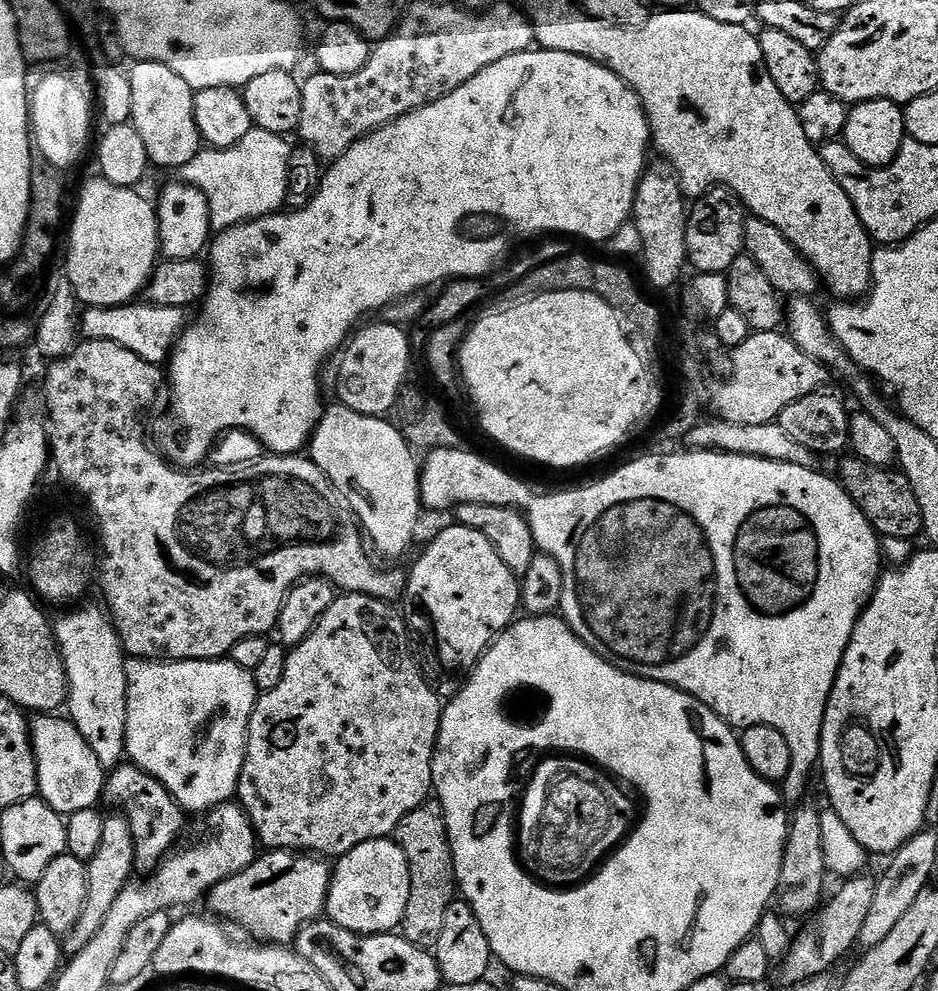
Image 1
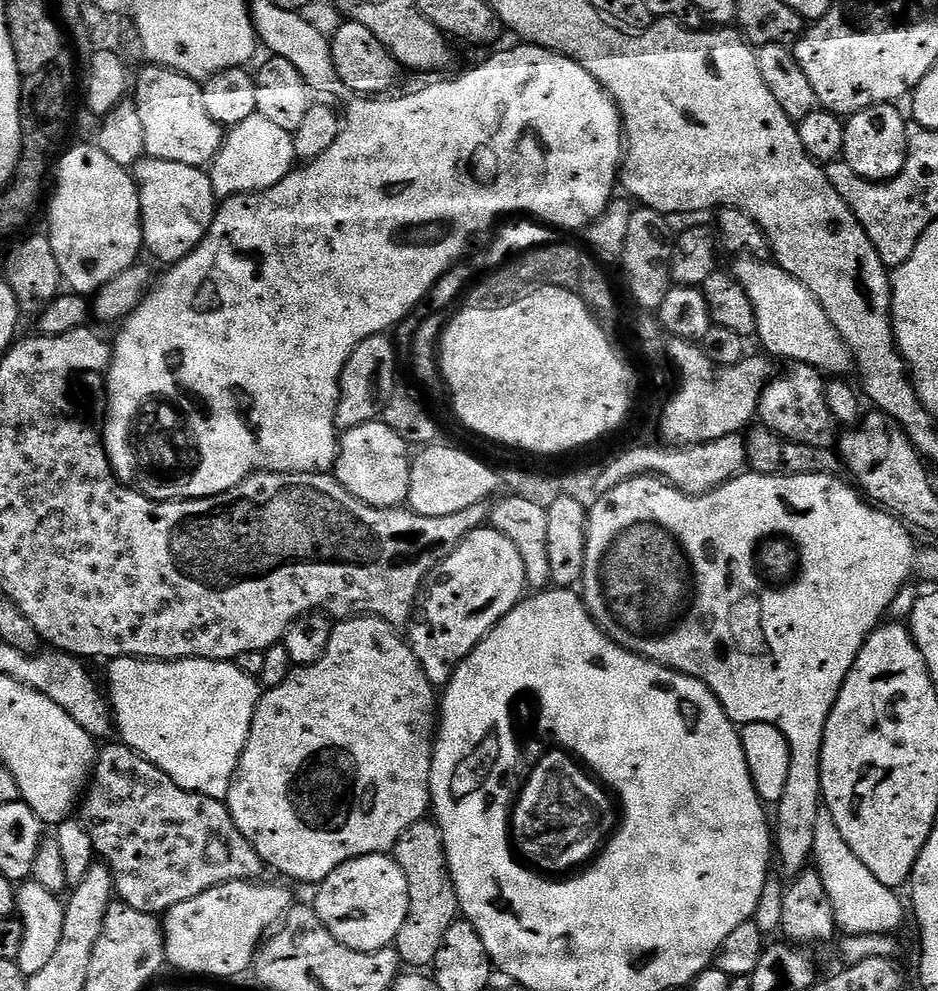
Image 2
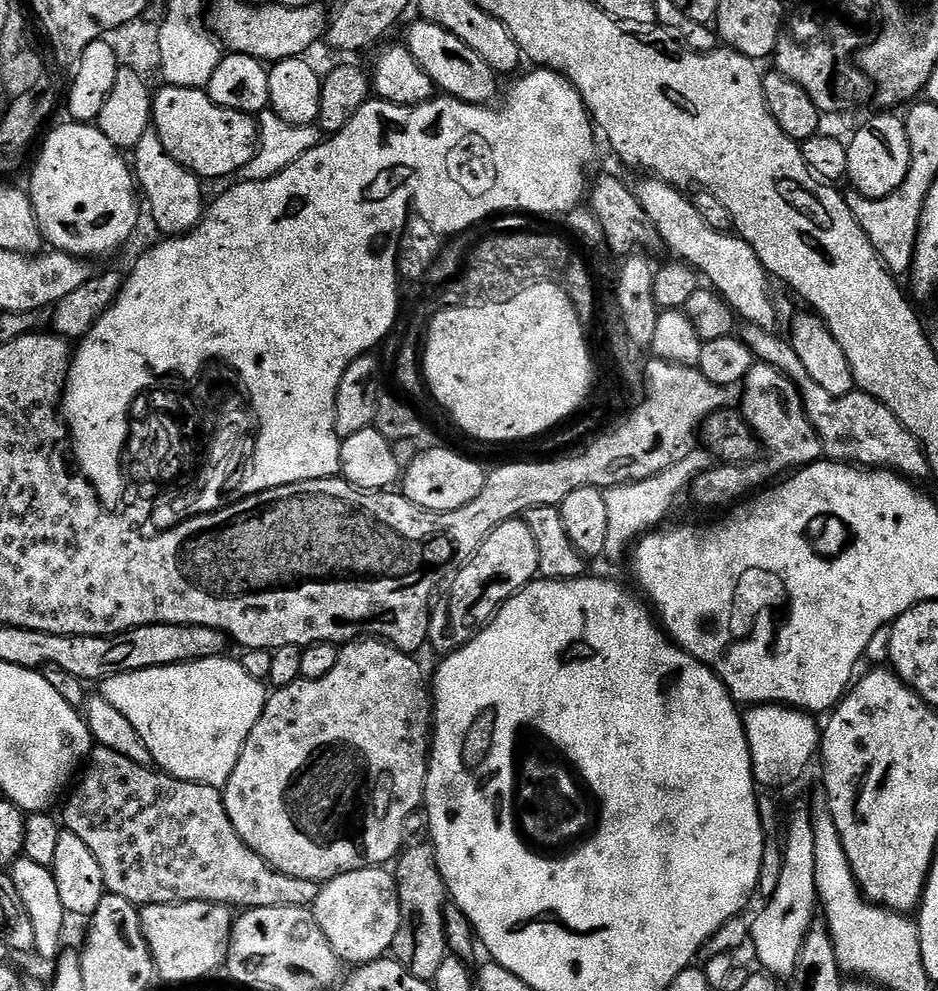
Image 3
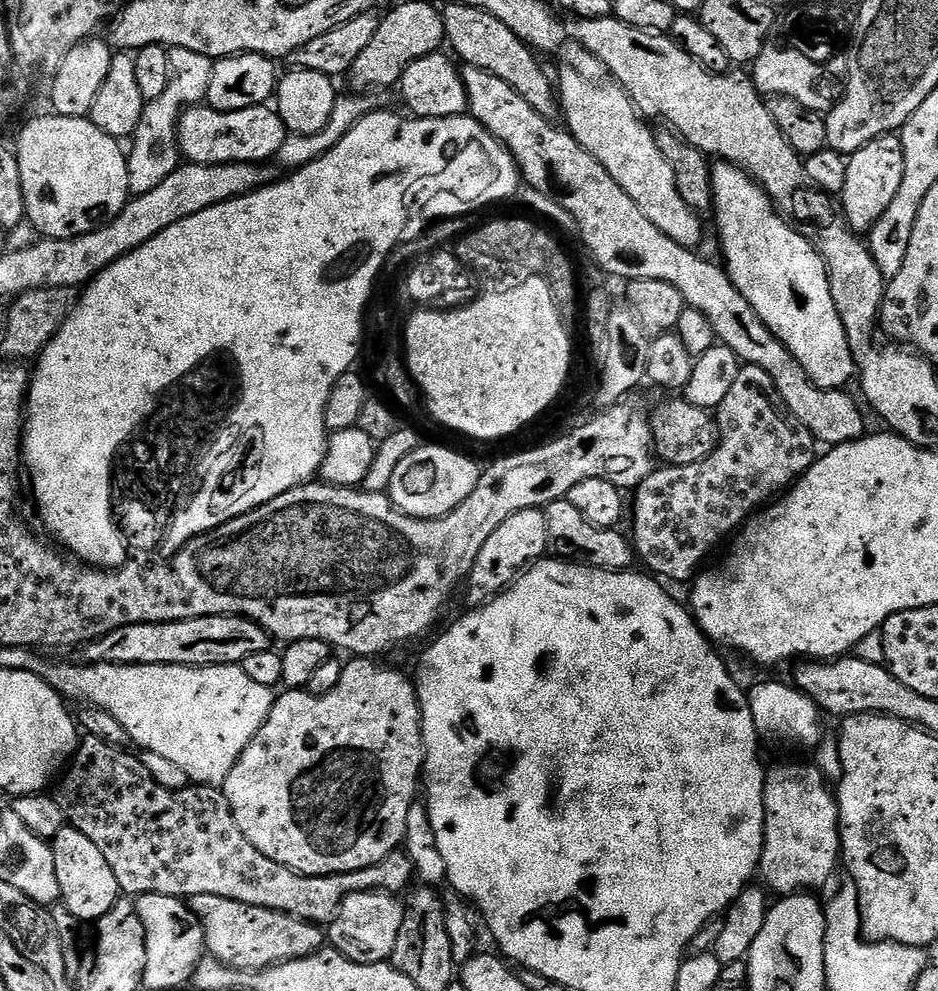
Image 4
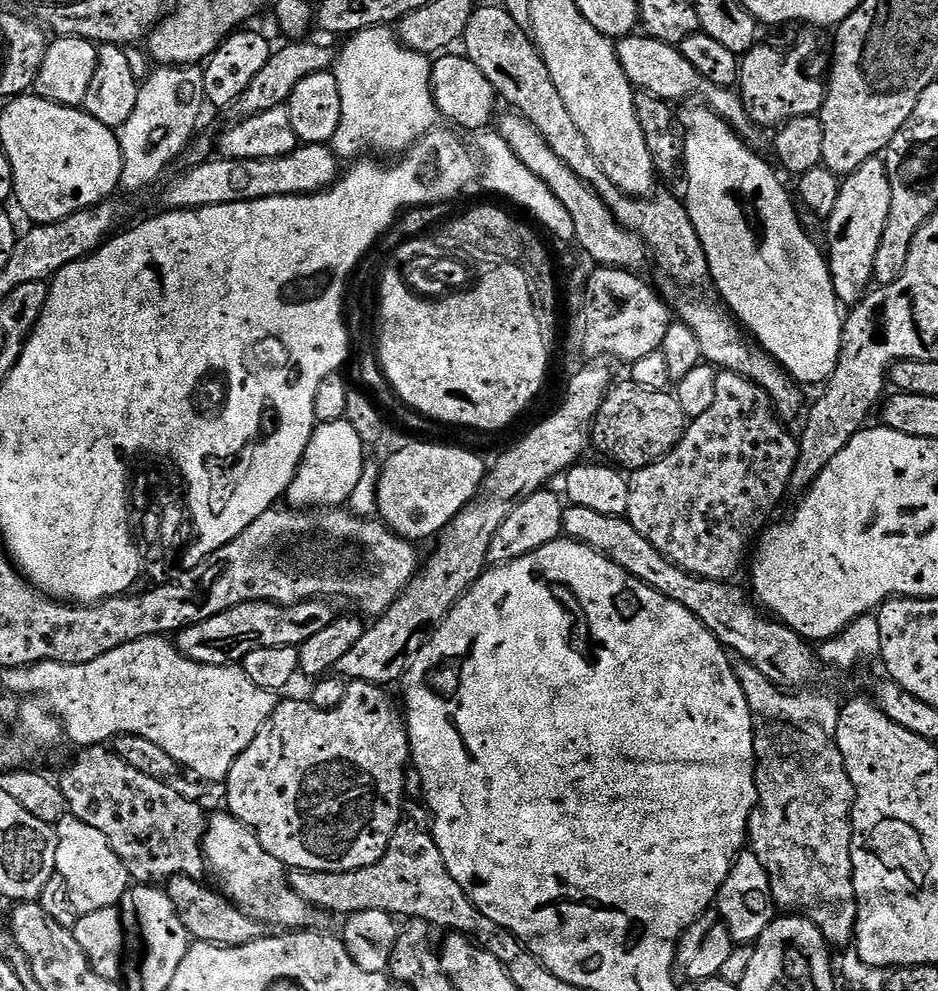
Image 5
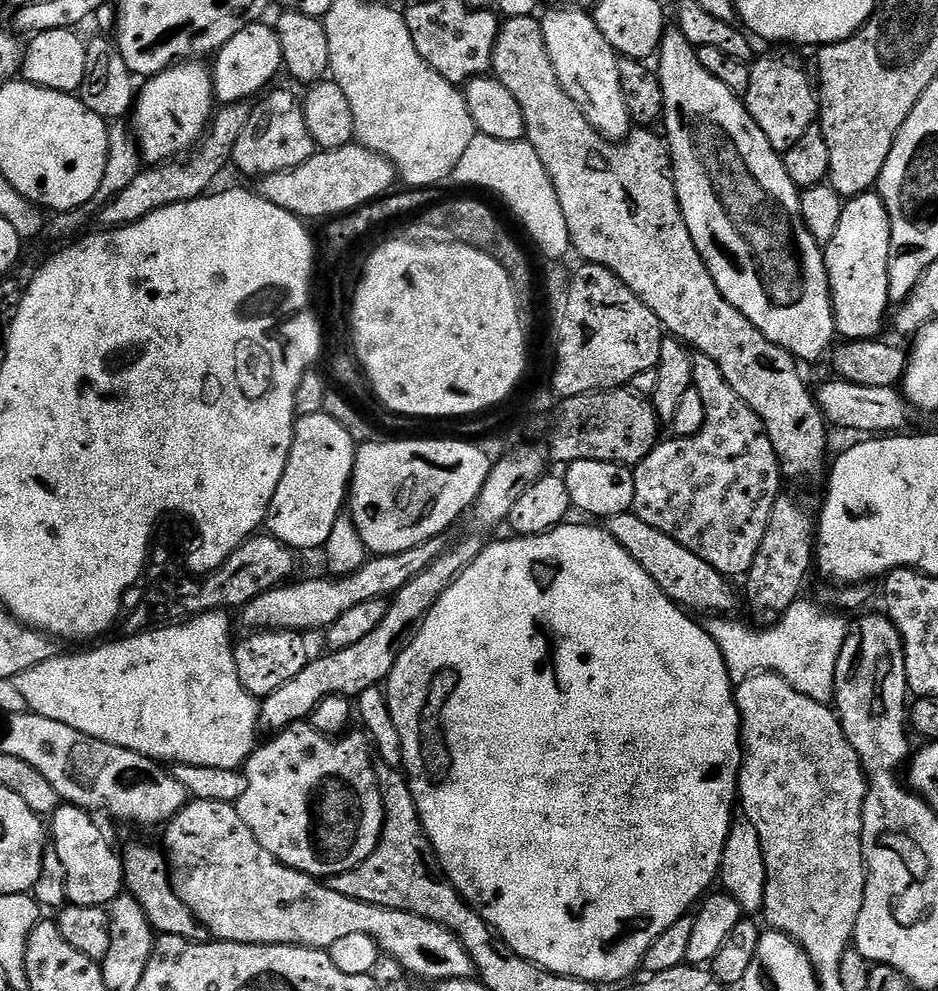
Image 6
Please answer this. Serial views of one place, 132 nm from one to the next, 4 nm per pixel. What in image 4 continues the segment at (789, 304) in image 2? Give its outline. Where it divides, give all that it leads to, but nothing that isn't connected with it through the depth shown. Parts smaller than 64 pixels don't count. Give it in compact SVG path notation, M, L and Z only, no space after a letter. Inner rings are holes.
M580 54L573 64L564 64L558 81L558 108L562 116L564 112L563 123L567 131L587 152L598 158L602 166L606 166L606 174L610 174L610 178L614 178L614 182L618 182L618 186L622 186L622 190L634 198L638 210L642 210L642 214L646 214L646 218L650 218L650 222L654 222L654 226L658 226L666 238L674 238L674 242L695 249L696 243L704 236L701 217L696 216L686 202L682 202L682 194L678 194L678 186L674 186L674 170L670 170L666 158L662 158L653 129L644 125L647 123L636 111L635 102L628 97L624 85L608 73L608 68L596 57L587 54Z

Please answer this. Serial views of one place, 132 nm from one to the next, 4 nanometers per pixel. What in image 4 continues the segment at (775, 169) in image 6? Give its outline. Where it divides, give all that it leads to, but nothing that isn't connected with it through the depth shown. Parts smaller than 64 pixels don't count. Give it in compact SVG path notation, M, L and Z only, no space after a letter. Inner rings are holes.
M720 162L713 167L712 207L716 232L720 235L720 248L724 251L723 263L742 298L754 306L758 318L770 326L778 342L782 342L782 346L786 346L786 350L798 358L802 370L813 384L819 388L843 389L844 383L857 375L856 361L852 359L842 318L838 318L838 306L834 306L834 294L830 294L828 268L818 250L801 234L799 228L781 215L768 197L767 190L734 164Z

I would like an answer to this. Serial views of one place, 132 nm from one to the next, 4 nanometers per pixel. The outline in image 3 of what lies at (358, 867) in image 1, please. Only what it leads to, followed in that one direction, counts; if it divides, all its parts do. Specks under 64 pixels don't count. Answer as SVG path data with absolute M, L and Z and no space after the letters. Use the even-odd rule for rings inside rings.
M387 867L363 868L336 876L321 887L319 903L324 904L324 916L322 912L324 933L332 949L339 954L341 961L348 963L349 960L352 966L359 966L387 957L393 951L395 936L402 925L402 917L400 918L402 892L397 885L395 875Z

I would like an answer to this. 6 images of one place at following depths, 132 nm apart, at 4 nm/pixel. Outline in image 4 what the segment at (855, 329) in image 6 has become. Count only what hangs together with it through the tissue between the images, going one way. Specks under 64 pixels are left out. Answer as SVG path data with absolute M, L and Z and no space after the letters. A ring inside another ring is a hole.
M889 134L874 138L874 142L862 146L862 150L847 157L847 162L846 186L844 191L839 193L838 200L842 205L844 219L848 221L848 227L857 234L867 234L872 231L878 218L886 214L894 194L898 194L898 186L902 186L904 151L900 137Z

